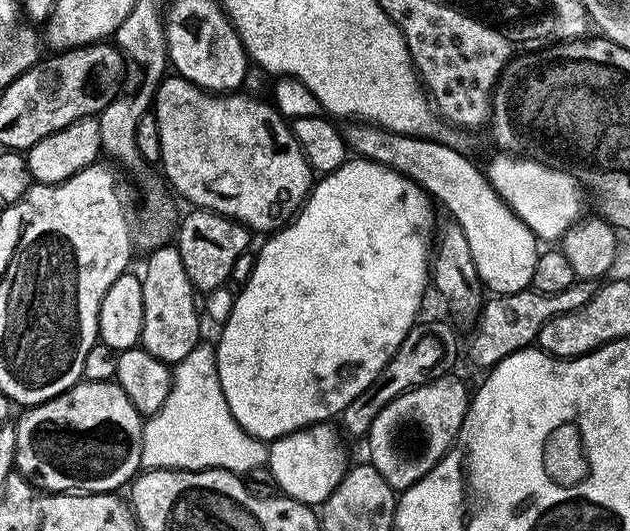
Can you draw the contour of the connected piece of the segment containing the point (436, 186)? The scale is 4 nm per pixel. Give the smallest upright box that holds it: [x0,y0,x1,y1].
[348,126,541,296]

